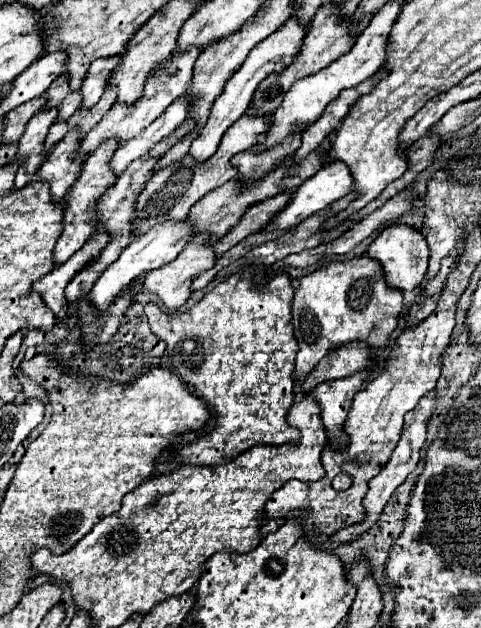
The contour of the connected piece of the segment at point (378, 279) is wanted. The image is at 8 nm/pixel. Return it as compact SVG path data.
M366 254L346 262L328 262L312 274L306 274L298 280L292 300L294 336L300 346L294 378L304 378L316 368L320 358L350 342L364 342L374 356L380 356L388 348L390 334L398 326L402 306L402 292L386 286L382 268Z

